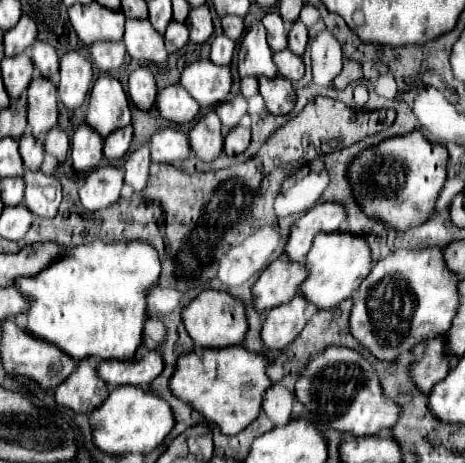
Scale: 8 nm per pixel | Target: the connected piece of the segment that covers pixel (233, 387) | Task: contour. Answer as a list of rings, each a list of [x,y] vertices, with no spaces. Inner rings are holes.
[[[243,346],[225,350],[195,348],[177,360],[177,370],[171,378],[171,390],[185,402],[191,402],[209,422],[217,424],[225,436],[235,436],[247,428],[261,412],[263,396],[273,384],[267,376],[271,360],[265,354],[249,352]]]

